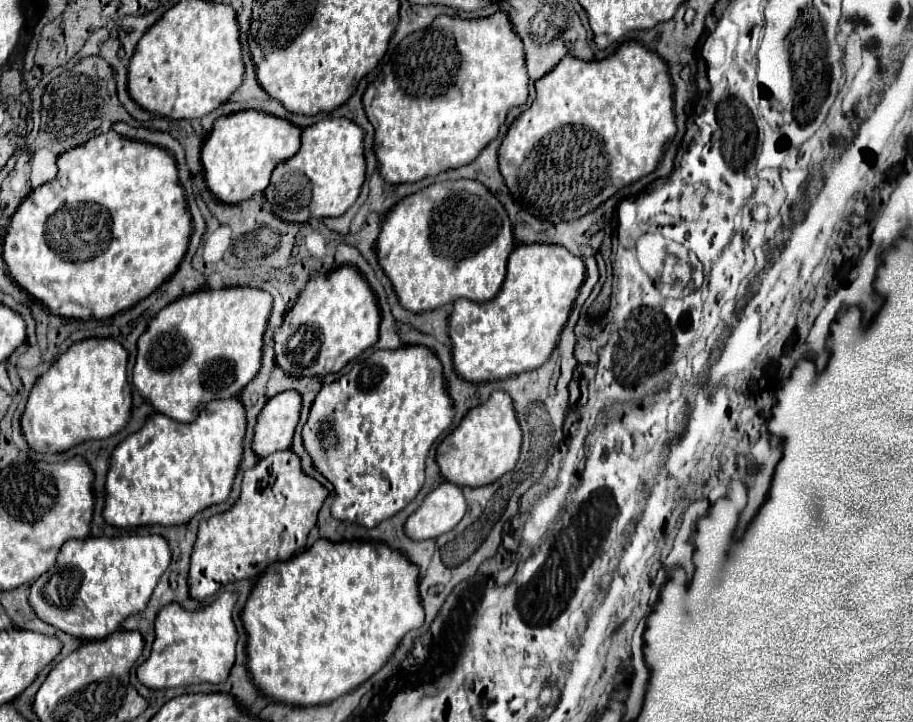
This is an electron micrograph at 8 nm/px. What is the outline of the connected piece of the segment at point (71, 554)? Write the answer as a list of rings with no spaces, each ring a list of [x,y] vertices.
[[[122,536],[68,540],[56,566],[30,586],[30,604],[48,624],[82,640],[104,640],[120,624],[144,610],[158,578],[170,564],[168,540],[162,536]]]

